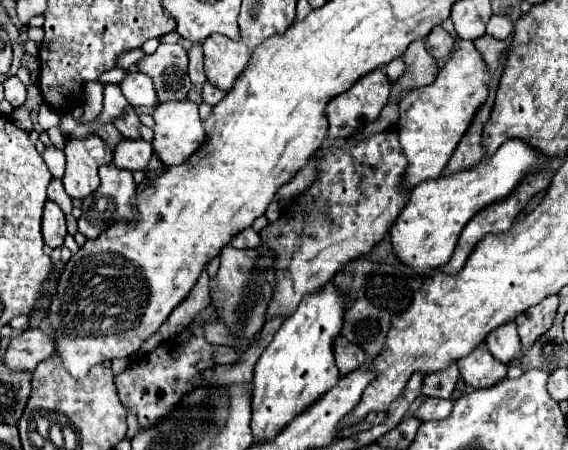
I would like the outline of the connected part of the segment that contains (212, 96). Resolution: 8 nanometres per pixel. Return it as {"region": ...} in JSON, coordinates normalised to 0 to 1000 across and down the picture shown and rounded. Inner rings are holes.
{"region":[[[359,187],[359,196],[356,196],[356,222],[363,227],[363,231],[370,231],[370,236],[377,236],[380,227],[387,227],[391,218],[398,213],[398,204],[391,204],[391,200],[384,200],[384,196],[377,196],[373,187]]]}

